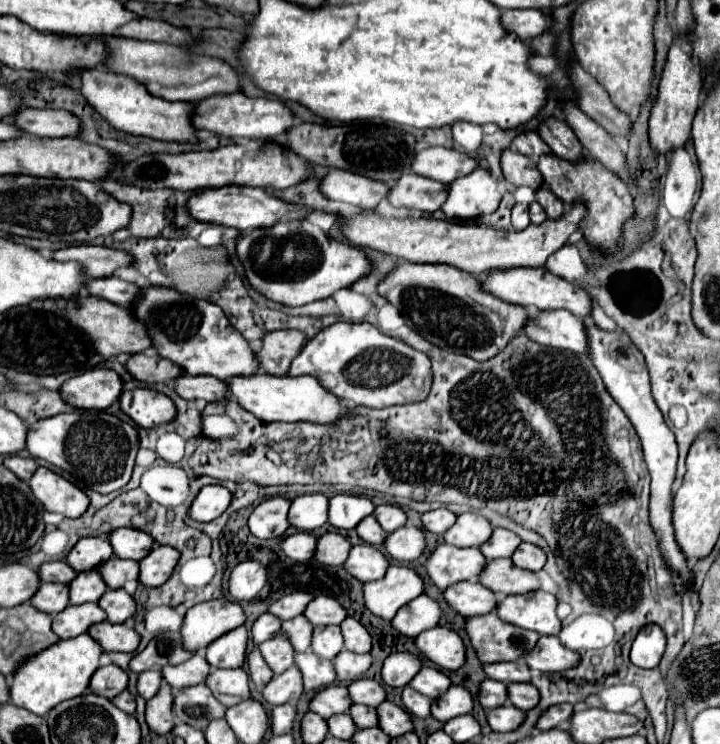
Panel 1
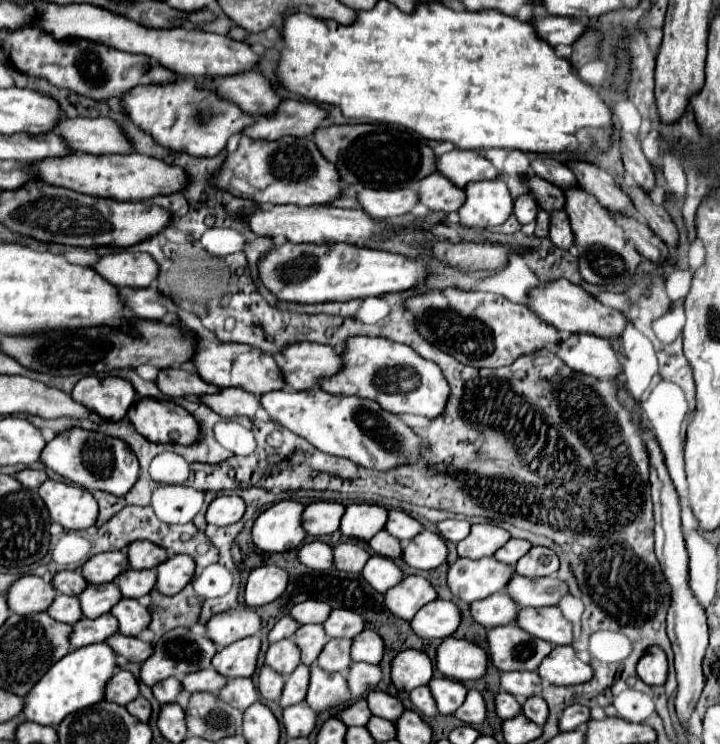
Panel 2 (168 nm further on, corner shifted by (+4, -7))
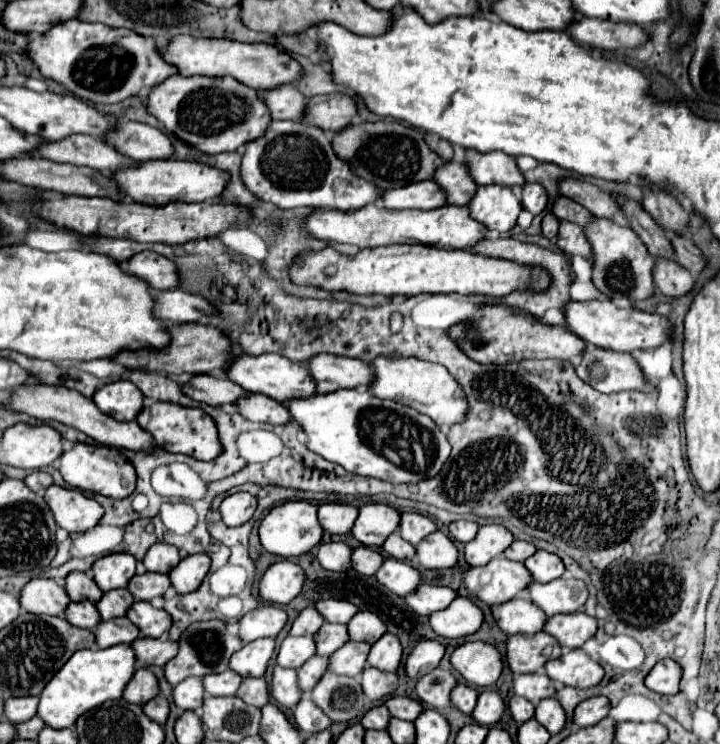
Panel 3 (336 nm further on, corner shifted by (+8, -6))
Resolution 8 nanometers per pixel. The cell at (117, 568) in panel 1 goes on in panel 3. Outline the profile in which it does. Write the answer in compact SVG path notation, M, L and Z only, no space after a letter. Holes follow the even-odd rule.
M146 572L142 576L134 576L128 584L130 594L136 600L146 600L150 602L156 596L164 596L166 590L170 588L170 576L168 574L154 574L154 572Z

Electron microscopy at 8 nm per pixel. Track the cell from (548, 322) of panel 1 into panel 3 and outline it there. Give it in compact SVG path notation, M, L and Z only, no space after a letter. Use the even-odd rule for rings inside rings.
M586 348L582 362L576 366L576 374L604 394L646 388L646 378L640 364L630 354L614 350Z

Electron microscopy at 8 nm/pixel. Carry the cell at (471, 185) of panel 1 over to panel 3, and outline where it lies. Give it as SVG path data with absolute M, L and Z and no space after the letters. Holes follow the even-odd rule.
M478 186L478 192L468 208L474 220L498 232L512 230L524 210L512 190L504 186Z

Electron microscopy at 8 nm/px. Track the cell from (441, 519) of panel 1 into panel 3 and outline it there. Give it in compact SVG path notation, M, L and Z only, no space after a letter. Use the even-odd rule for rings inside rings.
M458 520L458 522L452 522L448 526L450 534L462 544L468 544L470 540L474 540L474 536L478 534L478 528L480 526L476 522L470 522L470 520Z

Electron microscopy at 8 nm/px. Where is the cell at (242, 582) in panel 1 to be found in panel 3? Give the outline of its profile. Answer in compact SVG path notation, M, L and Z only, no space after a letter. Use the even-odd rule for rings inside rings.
M282 560L266 570L260 580L260 596L272 604L288 604L302 592L304 582L304 570L290 560Z

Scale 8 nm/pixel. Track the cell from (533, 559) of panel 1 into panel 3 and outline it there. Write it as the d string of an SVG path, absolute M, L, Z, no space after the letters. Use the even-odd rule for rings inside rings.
M538 550L534 556L530 556L526 562L526 568L532 572L536 582L550 582L564 574L564 564L556 554L550 554L546 550Z

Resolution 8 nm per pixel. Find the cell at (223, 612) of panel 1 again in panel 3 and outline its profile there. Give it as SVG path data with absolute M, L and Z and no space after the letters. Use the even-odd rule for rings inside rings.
M260 606L248 612L240 624L240 638L244 642L252 642L258 638L272 636L276 638L288 622L288 614L280 606Z

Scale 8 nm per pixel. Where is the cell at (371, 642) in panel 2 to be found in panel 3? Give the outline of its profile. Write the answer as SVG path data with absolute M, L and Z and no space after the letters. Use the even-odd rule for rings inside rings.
M384 634L378 642L372 644L368 662L382 672L398 672L398 668L404 664L404 648L400 638L394 634Z

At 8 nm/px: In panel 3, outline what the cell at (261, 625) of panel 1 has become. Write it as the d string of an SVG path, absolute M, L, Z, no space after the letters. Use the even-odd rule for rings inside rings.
M308 606L308 608L302 610L302 612L298 614L298 618L294 620L290 634L292 634L292 636L304 636L304 634L310 632L310 634L314 636L314 634L322 628L324 622L326 622L326 620L322 618L322 614L318 614L316 606Z

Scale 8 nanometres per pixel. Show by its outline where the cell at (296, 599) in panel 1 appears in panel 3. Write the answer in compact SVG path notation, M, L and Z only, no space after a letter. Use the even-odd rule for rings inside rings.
M320 600L316 602L316 608L320 610L320 614L326 618L326 622L340 622L346 624L350 622L350 618L354 618L354 614L358 614L358 606L354 606L352 602L346 600Z

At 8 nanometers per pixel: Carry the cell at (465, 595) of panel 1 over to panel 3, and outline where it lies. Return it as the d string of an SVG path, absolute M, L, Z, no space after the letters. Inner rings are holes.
M523 590L514 597L514 600L492 606L492 614L506 634L538 634L546 624L546 614L538 606L530 602L527 590Z

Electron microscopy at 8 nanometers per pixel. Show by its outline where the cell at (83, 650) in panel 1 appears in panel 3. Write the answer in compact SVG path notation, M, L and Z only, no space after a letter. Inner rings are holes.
M112 646L110 650L78 650L72 654L72 658L60 668L60 672L46 684L38 716L50 726L50 728L70 728L74 722L86 712L96 706L100 706L106 700L122 698L122 692L130 678L136 672L136 654L132 646Z

